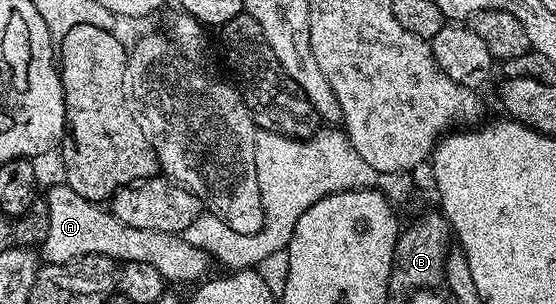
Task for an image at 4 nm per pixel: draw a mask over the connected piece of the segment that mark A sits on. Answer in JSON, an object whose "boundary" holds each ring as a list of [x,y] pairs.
{"boundary":[[[64,182],[51,186],[50,193],[44,196],[44,203],[48,210],[48,234],[40,245],[40,252],[51,264],[67,264],[92,254],[108,256],[115,262],[148,262],[148,266],[156,266],[156,270],[160,270],[162,277],[171,285],[193,285],[207,275],[205,272],[212,265],[207,252],[189,244],[185,235],[136,230],[136,226],[120,222],[120,218],[116,218],[101,203],[80,198],[80,194]]]}

